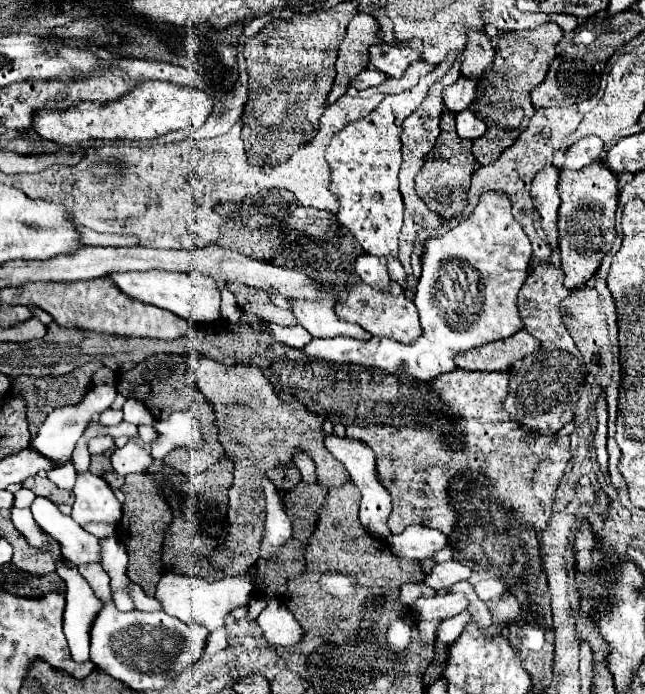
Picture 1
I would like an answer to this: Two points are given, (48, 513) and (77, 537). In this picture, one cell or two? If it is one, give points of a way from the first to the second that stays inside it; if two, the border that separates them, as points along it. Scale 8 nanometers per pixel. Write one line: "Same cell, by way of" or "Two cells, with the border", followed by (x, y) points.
Same cell, by way of (62, 528)

